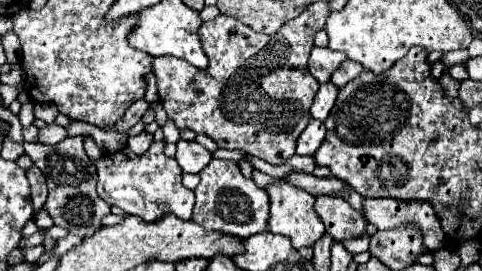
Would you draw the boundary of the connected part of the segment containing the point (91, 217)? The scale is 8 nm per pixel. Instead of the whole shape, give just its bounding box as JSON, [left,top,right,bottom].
[23,136,111,238]

